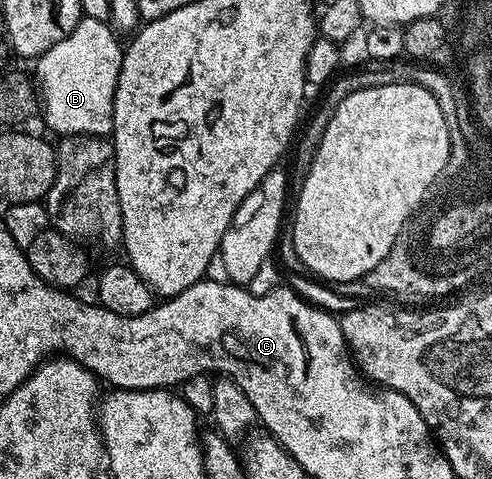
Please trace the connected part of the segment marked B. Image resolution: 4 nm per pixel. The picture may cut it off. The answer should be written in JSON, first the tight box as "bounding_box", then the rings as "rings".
{"bounding_box":[36,16,124,137],"rings":[[[84,16],[72,34],[37,57],[36,86],[40,116],[42,112],[47,126],[55,132],[55,137],[109,137],[113,133],[115,90],[118,88],[124,55],[123,45],[121,42],[119,44],[117,38],[117,33],[108,22]]]}

